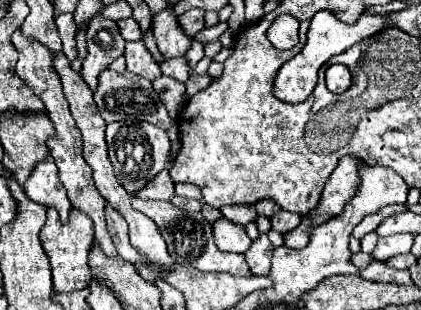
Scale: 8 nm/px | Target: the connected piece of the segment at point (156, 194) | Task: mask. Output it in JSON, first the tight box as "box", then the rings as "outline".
{"box":[135,168,175,201],"outline":[[[169,168],[163,169],[143,191],[135,193],[135,197],[141,197],[141,199],[163,199],[163,201],[171,201],[175,197],[175,183],[173,179],[169,177]]]}

